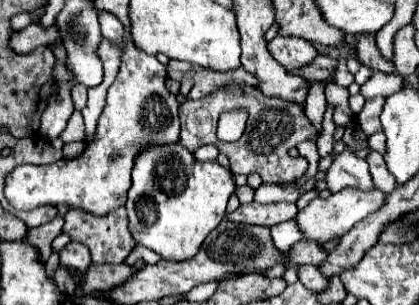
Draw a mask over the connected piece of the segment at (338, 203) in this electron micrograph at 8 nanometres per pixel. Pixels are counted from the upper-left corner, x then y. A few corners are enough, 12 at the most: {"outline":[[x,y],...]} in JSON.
{"outline":[[359,188],[299,210],[305,238],[323,244],[377,212],[387,194]]}

